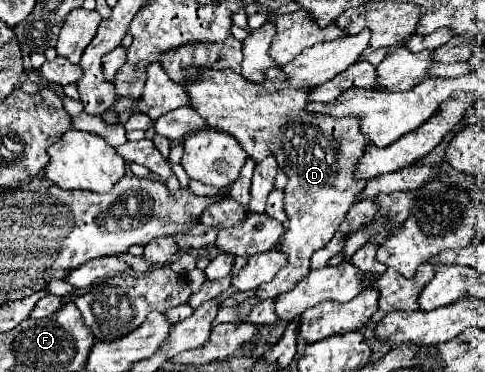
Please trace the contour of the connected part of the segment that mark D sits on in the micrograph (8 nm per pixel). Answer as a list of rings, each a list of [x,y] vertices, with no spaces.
[[[204,70],[204,78],[192,78],[192,84],[184,90],[192,100],[192,108],[208,126],[232,134],[254,162],[274,154],[278,166],[288,176],[284,190],[288,230],[280,240],[280,250],[288,254],[288,266],[278,270],[272,282],[258,286],[256,292],[258,300],[276,298],[310,274],[310,256],[332,240],[348,210],[358,202],[368,180],[358,180],[354,170],[370,142],[366,142],[366,134],[358,130],[354,118],[306,114],[312,88],[272,90],[246,82],[246,78],[232,70]]]

